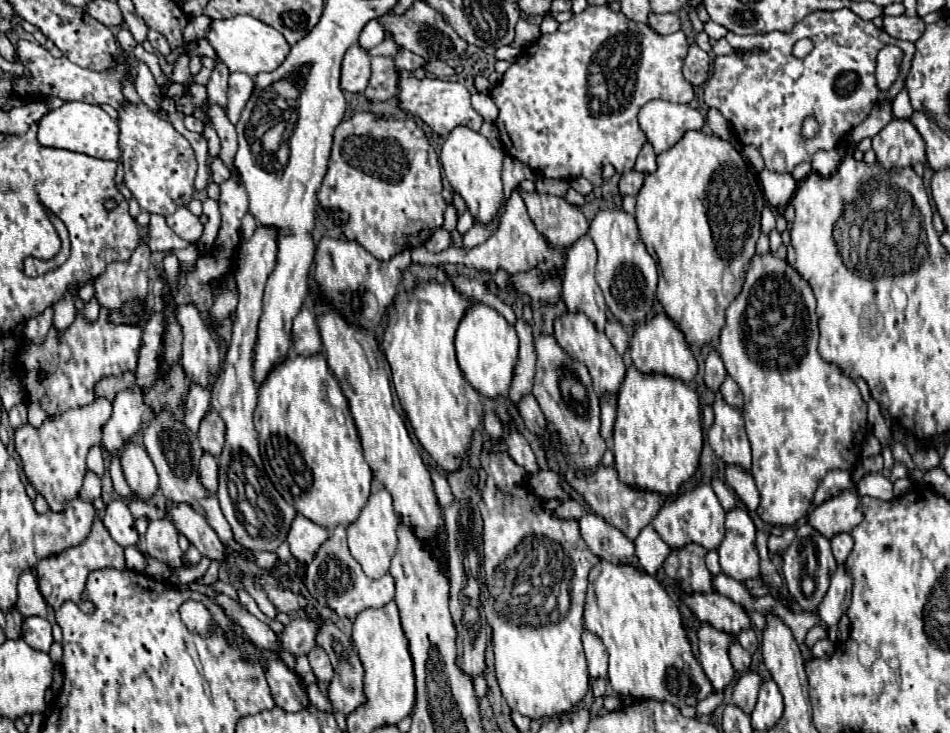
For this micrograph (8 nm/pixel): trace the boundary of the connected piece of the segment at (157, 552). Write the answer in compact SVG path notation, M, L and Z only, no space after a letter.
M155 519L155 521L149 521L147 533L145 533L145 549L151 557L169 565L171 569L189 567L177 539L179 539L179 533L169 519Z

